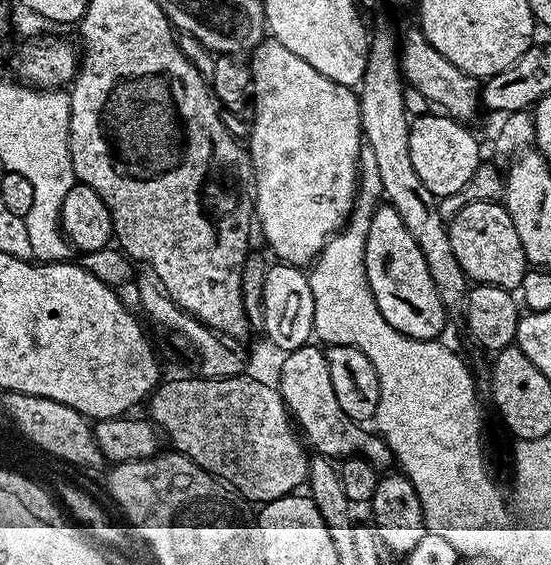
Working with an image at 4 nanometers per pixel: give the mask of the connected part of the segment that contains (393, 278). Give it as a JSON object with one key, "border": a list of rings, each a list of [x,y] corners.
{"border":[[[389,205],[379,206],[368,225],[364,265],[370,291],[374,294],[376,305],[392,325],[409,339],[437,340],[438,335],[446,327],[448,312],[440,301],[440,293],[432,281],[432,273],[428,273],[428,261],[424,261],[424,253],[420,253],[420,245],[416,245],[416,237],[408,233],[408,225],[400,221],[400,213]]]}

